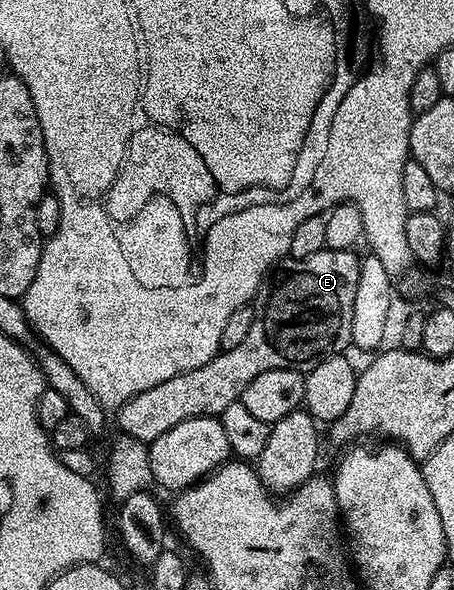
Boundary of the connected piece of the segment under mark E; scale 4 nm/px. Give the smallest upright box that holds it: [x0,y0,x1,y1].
[115,249,361,444]

